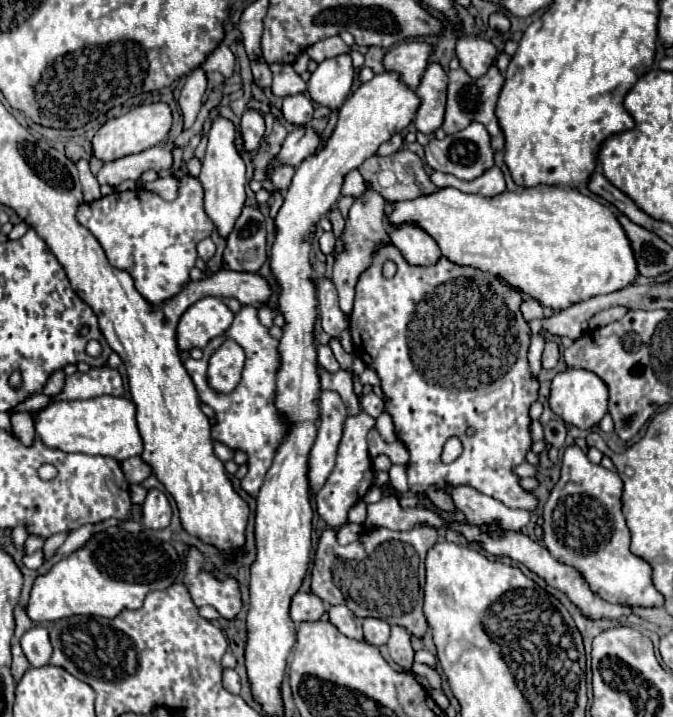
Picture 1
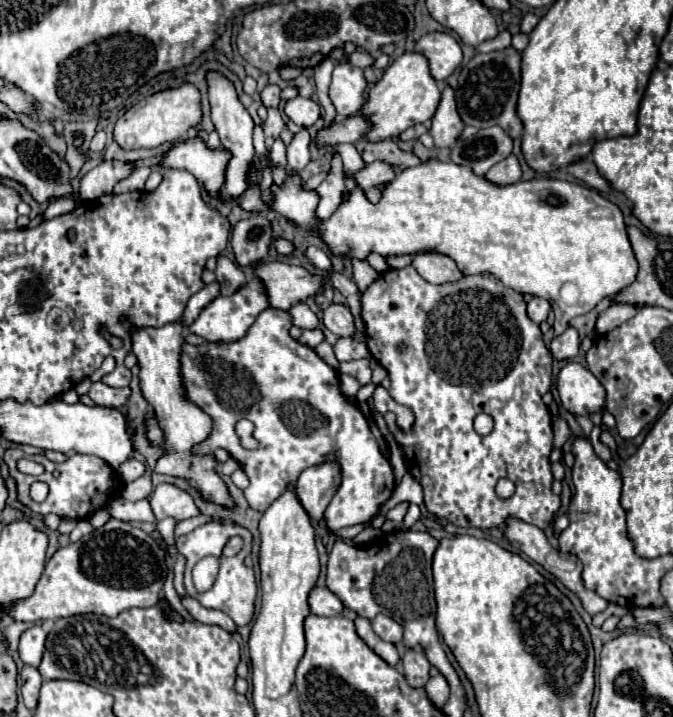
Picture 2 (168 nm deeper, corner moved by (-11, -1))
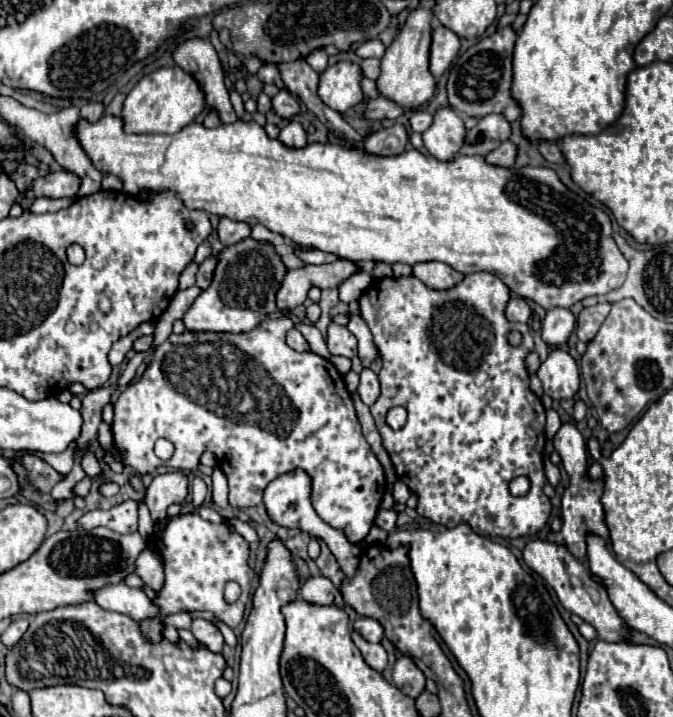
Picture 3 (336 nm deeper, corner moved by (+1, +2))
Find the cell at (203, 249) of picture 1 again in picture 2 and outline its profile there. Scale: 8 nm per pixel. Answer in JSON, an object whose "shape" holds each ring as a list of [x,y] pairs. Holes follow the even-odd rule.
{"shape":[[[218,256],[218,268],[214,274],[222,286],[222,290],[220,290],[222,296],[232,296],[234,292],[244,288],[244,282],[246,282],[244,272],[226,256]]]}

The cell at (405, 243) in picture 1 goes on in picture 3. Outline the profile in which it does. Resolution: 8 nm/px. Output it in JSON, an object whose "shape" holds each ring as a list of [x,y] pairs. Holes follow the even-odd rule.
{"shape":[[[428,261],[428,263],[414,265],[412,275],[418,277],[426,287],[436,289],[436,291],[452,289],[452,287],[456,287],[456,283],[460,283],[464,279],[462,273],[454,271],[446,263],[438,263],[438,261]]]}

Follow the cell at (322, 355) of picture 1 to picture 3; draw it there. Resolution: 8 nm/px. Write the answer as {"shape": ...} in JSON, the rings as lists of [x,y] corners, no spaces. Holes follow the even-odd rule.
{"shape":[[[334,321],[328,325],[326,345],[332,355],[344,355],[344,357],[356,355],[356,337],[348,331],[348,327],[342,327]]]}

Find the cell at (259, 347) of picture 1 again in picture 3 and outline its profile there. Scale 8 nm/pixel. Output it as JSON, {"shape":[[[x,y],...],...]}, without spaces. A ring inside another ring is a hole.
{"shape":[[[280,317],[280,319],[266,319],[262,321],[254,331],[250,333],[210,333],[210,331],[184,331],[180,335],[170,335],[170,339],[166,339],[156,351],[154,351],[154,359],[152,363],[146,367],[144,375],[140,377],[138,383],[130,383],[118,397],[116,405],[114,405],[114,421],[112,421],[112,437],[114,437],[114,445],[116,449],[120,451],[122,455],[122,463],[126,467],[130,467],[136,475],[148,475],[152,473],[156,467],[172,467],[172,469],[180,469],[180,471],[192,471],[198,467],[198,459],[202,455],[202,451],[212,451],[216,455],[216,463],[218,467],[224,471],[226,479],[228,479],[228,487],[230,487],[230,505],[232,507],[252,507],[252,505],[258,505],[262,503],[262,491],[264,487],[280,477],[282,473],[288,473],[288,471],[294,471],[294,469],[302,469],[310,475],[312,479],[312,505],[314,505],[314,511],[318,513],[318,517],[342,531],[350,543],[360,543],[366,539],[372,523],[374,523],[374,517],[378,513],[378,507],[380,507],[380,501],[382,501],[382,495],[386,491],[386,479],[384,479],[384,471],[382,471],[382,465],[380,461],[376,459],[376,455],[372,453],[370,445],[366,443],[364,435],[362,435],[362,429],[360,429],[360,423],[356,419],[356,411],[354,411],[354,405],[352,405],[352,399],[350,399],[350,393],[346,389],[346,383],[344,383],[344,377],[336,371],[336,367],[332,367],[330,361],[326,361],[324,357],[316,355],[316,353],[298,353],[294,349],[290,349],[286,345],[286,333],[290,331],[290,327],[294,327],[294,323],[290,321],[290,317]],[[158,437],[166,437],[168,441],[174,443],[176,451],[172,455],[172,459],[168,461],[162,461],[154,455],[154,443]]]}

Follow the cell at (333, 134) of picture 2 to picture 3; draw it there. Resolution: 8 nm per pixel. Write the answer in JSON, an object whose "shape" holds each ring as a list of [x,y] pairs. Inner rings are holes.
{"shape":[[[378,97],[378,99],[370,99],[366,103],[366,111],[364,111],[364,117],[370,119],[370,121],[382,121],[382,119],[392,119],[396,121],[406,109],[398,103],[394,103],[392,99],[388,97]]]}

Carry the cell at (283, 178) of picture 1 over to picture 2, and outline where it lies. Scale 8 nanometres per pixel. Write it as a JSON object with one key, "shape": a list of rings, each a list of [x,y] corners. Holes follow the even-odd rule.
{"shape":[[[300,130],[294,134],[290,146],[288,146],[288,170],[290,172],[302,172],[304,166],[310,162],[310,134],[306,130]]]}

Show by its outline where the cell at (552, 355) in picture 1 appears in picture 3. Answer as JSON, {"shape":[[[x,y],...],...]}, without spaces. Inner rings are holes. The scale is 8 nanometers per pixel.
{"shape":[[[552,307],[546,311],[546,317],[542,321],[542,339],[548,345],[560,347],[568,341],[574,327],[576,327],[576,317],[570,309]]]}

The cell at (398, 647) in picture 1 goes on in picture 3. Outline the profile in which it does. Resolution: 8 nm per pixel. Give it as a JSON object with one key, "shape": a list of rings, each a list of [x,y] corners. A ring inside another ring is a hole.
{"shape":[[[400,657],[394,665],[392,673],[394,685],[408,697],[416,699],[424,689],[426,689],[426,677],[424,673],[414,665],[410,657]]]}

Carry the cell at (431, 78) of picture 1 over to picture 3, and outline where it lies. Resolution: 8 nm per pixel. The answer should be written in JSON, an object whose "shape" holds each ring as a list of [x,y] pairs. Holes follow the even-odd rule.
{"shape":[[[448,107],[438,109],[438,113],[434,115],[432,127],[422,133],[424,147],[432,157],[440,161],[454,159],[454,155],[464,145],[464,135],[466,135],[466,129],[464,129],[462,117]]]}

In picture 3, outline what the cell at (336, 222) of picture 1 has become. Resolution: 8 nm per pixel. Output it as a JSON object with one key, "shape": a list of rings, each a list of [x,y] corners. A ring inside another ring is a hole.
{"shape":[[[356,273],[338,287],[338,291],[340,291],[338,299],[342,303],[350,303],[350,301],[358,299],[370,287],[370,283],[372,283],[372,277],[368,273]]]}

